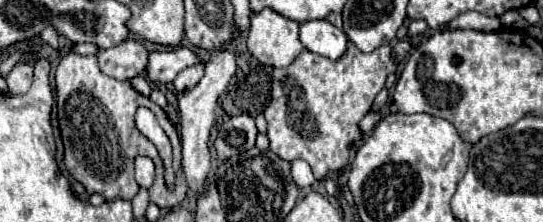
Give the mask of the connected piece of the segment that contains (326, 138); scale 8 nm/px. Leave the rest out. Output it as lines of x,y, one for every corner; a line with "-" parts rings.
349,39
347,51
335,61
303,49
301,55
291,65
273,69
271,101
263,113
267,119
267,137
271,141
271,151
285,161
295,161
295,159
307,161
317,179
325,179
327,175
343,171
349,165
353,147
363,137
359,121
371,111
373,99
385,87
387,75
395,71
397,71
397,61
393,59
393,47
389,43
375,49
373,53
363,53

